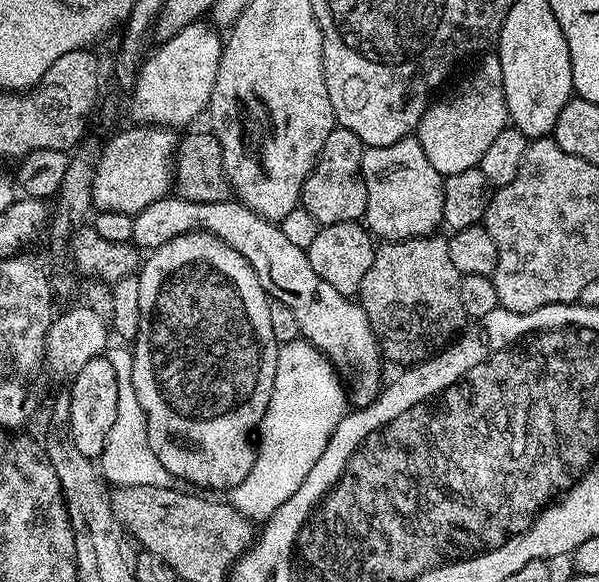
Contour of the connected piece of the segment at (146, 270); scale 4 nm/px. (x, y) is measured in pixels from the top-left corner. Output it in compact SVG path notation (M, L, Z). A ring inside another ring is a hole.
M203 232L183 234L162 244L157 250L151 251L143 259L138 277L140 280L138 284L140 331L131 347L132 379L134 380L134 393L138 395L138 404L142 404L142 412L146 412L150 448L154 448L154 456L162 460L162 468L166 468L166 472L170 472L173 479L180 481L181 478L182 481L189 482L189 484L184 484L199 488L204 492L212 492L208 490L231 491L233 486L242 484L242 480L254 466L256 459L254 431L264 419L264 413L270 404L270 392L274 388L274 372L278 368L278 343L274 340L273 330L270 329L269 296L262 288L258 276L254 276L254 268L246 260L246 256L242 256L242 252L230 248L213 234Z

